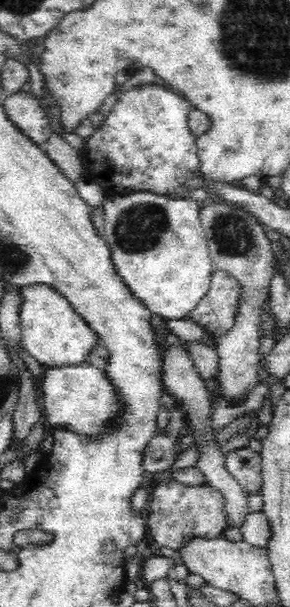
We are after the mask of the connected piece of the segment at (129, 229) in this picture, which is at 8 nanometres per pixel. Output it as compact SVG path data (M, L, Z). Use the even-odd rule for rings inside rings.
M136 191L129 195L107 193L102 205L103 238L109 244L117 273L149 311L167 320L187 318L210 288L213 258L199 217L201 204L189 198L170 198L153 192Z

